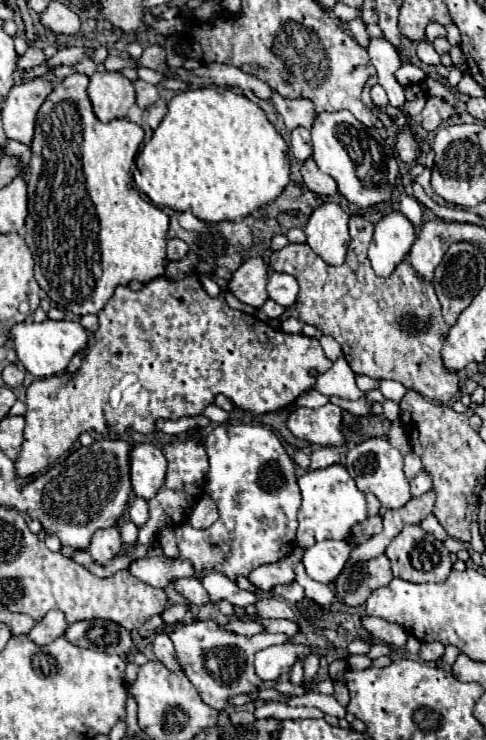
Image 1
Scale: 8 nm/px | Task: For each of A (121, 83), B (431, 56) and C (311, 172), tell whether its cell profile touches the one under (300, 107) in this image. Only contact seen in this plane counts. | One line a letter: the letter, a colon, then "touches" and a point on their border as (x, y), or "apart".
A: apart
B: apart
C: apart

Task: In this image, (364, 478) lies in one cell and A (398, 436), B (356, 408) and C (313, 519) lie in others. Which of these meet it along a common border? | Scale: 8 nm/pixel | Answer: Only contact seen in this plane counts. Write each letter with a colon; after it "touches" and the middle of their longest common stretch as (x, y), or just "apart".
A: touches (393, 446)
B: apart
C: touches (353, 480)

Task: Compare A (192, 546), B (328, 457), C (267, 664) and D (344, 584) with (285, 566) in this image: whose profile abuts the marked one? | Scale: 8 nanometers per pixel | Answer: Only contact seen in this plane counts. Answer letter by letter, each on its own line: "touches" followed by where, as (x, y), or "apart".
A: touches (273, 562)
B: apart
C: apart
D: apart

